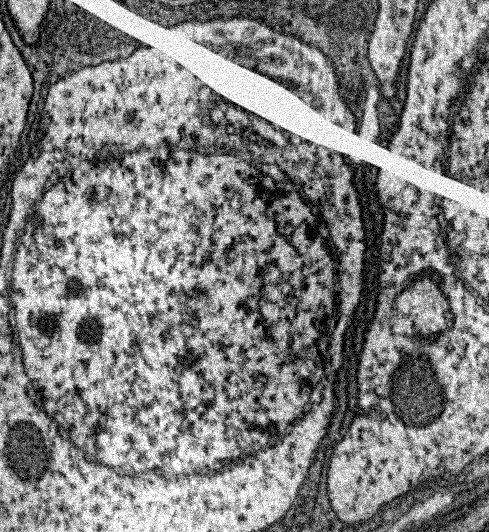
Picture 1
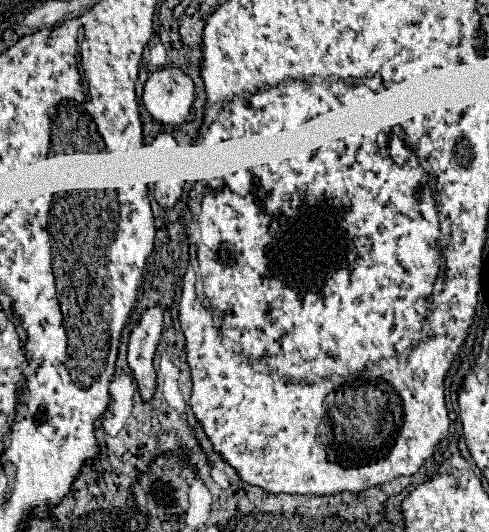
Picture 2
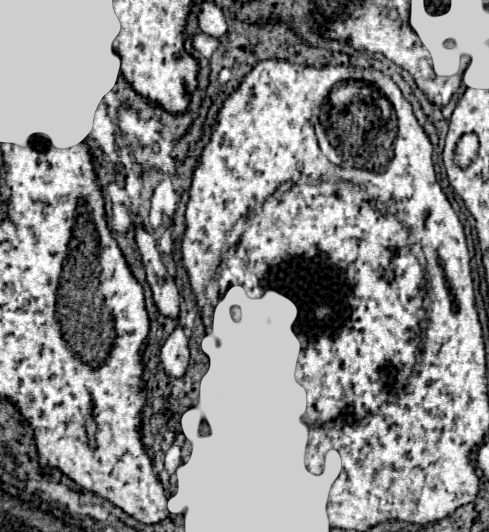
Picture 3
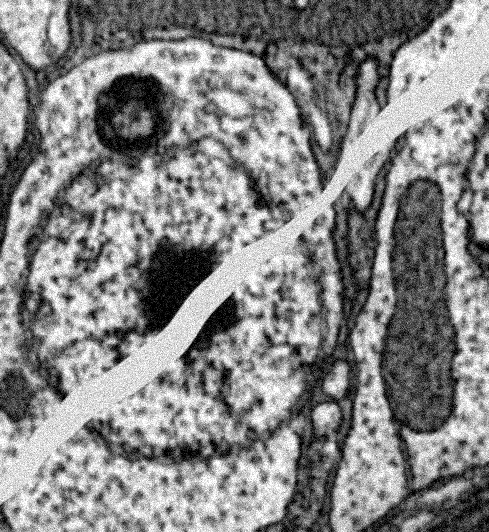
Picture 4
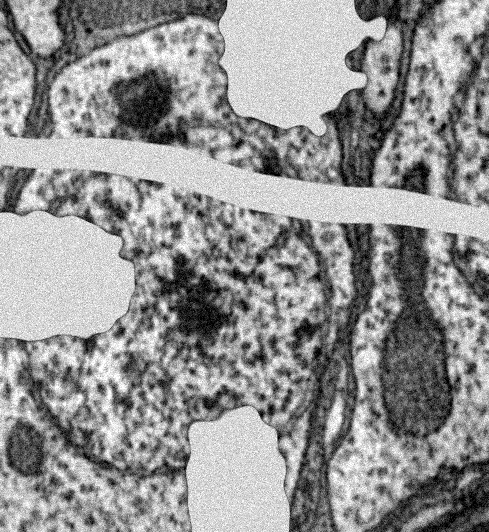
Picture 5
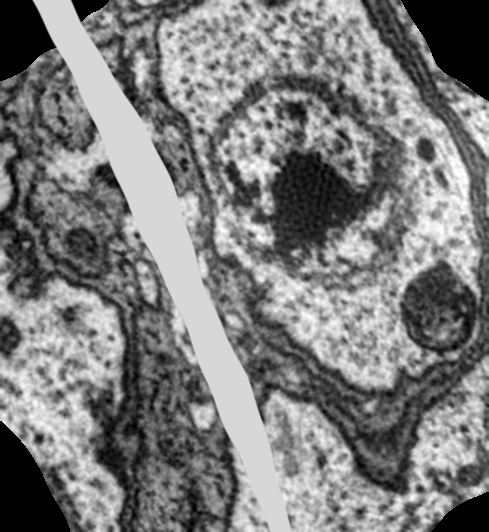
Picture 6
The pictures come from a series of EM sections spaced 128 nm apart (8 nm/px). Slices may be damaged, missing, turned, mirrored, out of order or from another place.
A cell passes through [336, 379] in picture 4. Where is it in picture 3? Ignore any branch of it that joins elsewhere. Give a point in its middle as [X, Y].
[174, 357]

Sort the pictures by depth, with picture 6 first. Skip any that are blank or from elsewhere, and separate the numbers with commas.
6, 3, 2, 4, 5, 1

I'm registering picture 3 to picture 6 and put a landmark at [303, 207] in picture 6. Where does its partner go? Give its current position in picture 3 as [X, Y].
[306, 285]

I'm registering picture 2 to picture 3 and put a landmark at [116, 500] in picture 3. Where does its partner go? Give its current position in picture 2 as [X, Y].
[103, 6]

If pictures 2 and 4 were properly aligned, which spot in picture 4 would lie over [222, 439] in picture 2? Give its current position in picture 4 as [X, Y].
[271, 109]

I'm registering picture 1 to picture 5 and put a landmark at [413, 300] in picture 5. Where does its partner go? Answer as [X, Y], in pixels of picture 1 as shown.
[411, 299]

